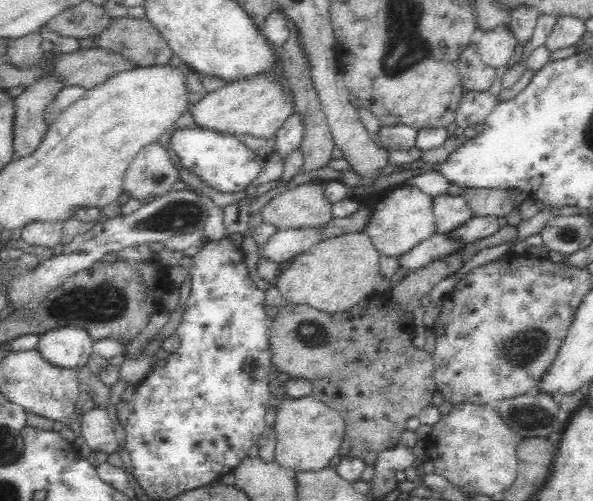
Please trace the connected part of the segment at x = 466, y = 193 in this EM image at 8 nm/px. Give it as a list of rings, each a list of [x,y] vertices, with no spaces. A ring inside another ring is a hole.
[[[462,188],[460,195],[468,203],[473,216],[493,216],[504,219],[504,217],[515,207],[511,201],[512,191],[504,189],[487,189],[487,188]]]

